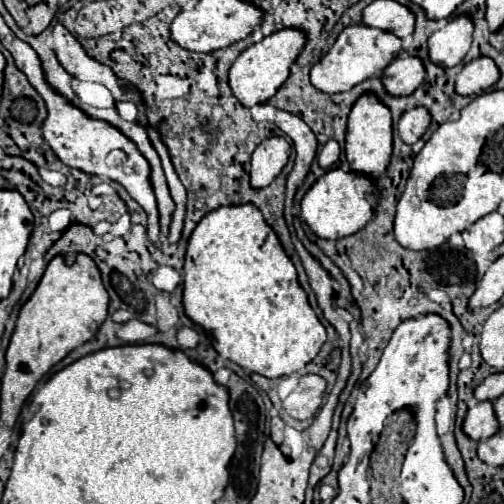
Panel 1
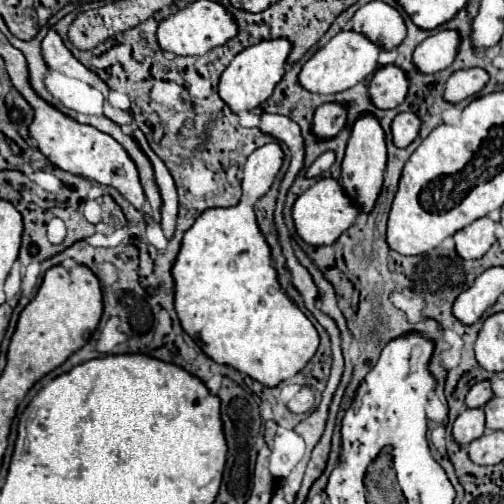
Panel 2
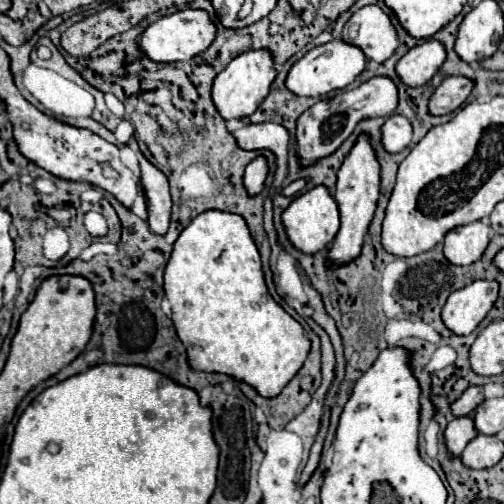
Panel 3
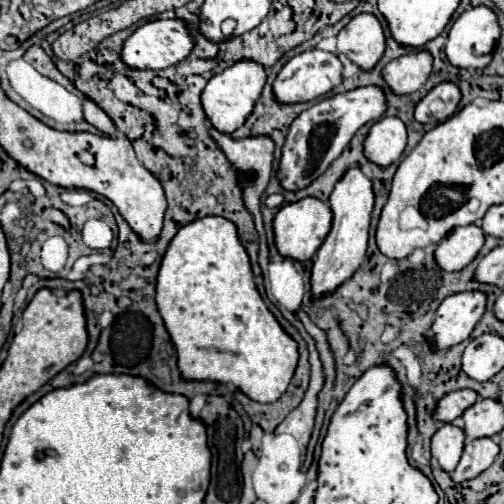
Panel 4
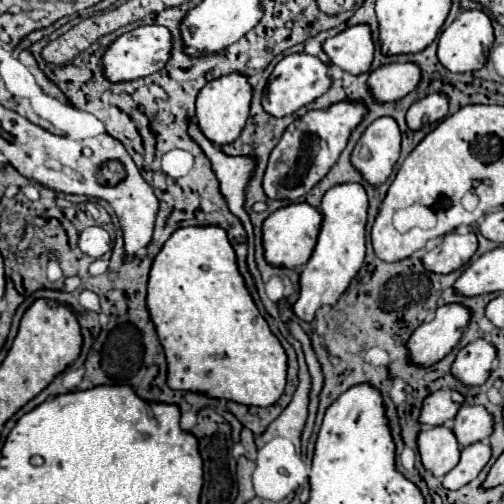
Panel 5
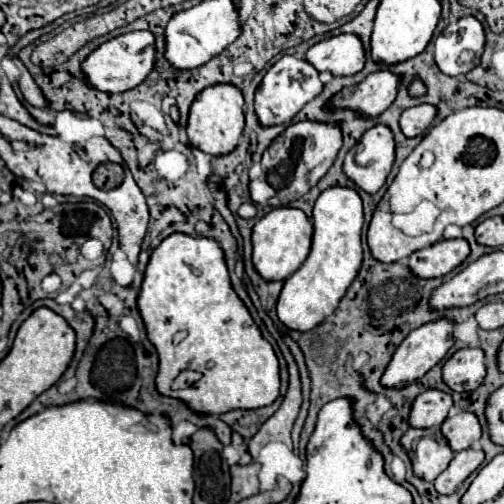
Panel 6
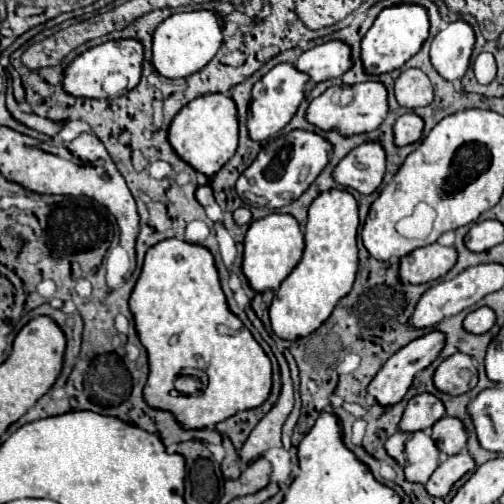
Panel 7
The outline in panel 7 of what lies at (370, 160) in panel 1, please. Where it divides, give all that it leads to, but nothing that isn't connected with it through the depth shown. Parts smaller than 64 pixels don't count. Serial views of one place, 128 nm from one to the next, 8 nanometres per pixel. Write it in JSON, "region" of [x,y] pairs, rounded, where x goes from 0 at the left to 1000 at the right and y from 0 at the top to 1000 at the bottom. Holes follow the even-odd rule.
{"region":[[[659,373],[651,381],[639,381],[611,417],[611,440],[607,440],[607,492],[603,508],[591,520],[591,528],[575,540],[575,548],[556,563],[556,571],[544,583],[540,607],[536,607],[536,639],[548,667],[567,675],[587,675],[599,667],[619,663],[663,615],[675,591],[683,591],[702,563],[706,536],[710,536],[710,492],[706,492],[706,468],[710,468],[710,401],[690,377]]]}

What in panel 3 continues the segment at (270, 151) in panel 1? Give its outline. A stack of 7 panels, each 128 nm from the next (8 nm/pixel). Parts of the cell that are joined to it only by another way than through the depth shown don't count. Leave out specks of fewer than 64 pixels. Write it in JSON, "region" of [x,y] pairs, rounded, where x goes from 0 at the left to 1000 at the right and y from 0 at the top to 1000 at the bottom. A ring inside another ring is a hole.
{"region":[[[508,310],[492,329],[484,345],[484,369],[496,389],[508,389],[524,377],[524,361],[532,353],[532,317],[528,310]],[[409,417],[389,429],[345,480],[325,575],[385,734],[444,738],[540,790],[587,746],[615,698],[599,643],[532,583],[516,500],[476,425]]]}

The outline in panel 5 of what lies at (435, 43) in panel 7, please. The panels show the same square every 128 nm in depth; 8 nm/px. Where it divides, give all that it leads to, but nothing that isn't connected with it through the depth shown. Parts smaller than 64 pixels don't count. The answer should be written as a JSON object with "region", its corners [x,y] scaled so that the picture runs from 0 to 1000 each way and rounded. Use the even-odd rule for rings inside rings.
{"region":[[[921,20],[877,63],[869,79],[869,119],[893,143],[940,143],[968,123],[968,103],[976,91],[980,91],[980,56],[968,28],[960,28],[956,20]]]}

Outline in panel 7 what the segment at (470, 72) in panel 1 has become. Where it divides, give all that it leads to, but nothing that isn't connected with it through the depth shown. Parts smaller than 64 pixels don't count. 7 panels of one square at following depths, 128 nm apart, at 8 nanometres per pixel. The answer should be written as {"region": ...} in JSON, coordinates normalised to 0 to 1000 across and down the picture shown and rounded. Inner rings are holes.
{"region":[[[806,222],[798,226],[786,246],[782,246],[782,270],[786,270],[786,286],[806,290],[825,282],[837,270],[841,258],[841,238],[825,226],[825,222]]]}

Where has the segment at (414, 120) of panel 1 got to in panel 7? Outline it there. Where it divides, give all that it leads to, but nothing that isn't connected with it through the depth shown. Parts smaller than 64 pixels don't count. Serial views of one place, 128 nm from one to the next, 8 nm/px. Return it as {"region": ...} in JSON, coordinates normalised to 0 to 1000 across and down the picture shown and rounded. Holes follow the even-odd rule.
{"region":[[[750,278],[706,290],[675,317],[663,337],[663,357],[679,369],[702,373],[714,385],[738,385],[762,353],[766,302]]]}

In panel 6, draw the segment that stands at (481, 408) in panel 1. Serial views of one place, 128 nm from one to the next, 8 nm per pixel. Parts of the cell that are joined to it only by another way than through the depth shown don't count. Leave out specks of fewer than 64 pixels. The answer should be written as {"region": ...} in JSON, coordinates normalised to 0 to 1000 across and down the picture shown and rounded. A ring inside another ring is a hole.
{"region":[[[865,845],[841,853],[817,849],[798,865],[794,877],[817,913],[821,940],[849,956],[865,952],[869,940],[877,940],[901,909],[889,873]]]}

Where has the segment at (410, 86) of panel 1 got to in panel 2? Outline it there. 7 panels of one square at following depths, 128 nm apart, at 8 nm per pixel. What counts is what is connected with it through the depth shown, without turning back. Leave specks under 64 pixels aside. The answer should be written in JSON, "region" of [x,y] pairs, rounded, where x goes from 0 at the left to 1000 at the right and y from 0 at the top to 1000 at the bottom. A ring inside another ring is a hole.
{"region":[[[758,131],[746,139],[730,175],[750,214],[786,214],[810,187],[810,147],[790,131]]]}

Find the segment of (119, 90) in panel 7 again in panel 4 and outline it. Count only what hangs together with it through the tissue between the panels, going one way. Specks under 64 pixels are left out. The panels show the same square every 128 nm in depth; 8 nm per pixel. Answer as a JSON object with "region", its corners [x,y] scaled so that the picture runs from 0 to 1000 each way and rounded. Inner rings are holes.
{"region":[[[302,40],[278,52],[250,83],[242,95],[242,119],[258,135],[298,135],[298,139],[321,139],[341,127],[353,127],[377,111],[385,95],[385,75],[369,56],[365,40]]]}

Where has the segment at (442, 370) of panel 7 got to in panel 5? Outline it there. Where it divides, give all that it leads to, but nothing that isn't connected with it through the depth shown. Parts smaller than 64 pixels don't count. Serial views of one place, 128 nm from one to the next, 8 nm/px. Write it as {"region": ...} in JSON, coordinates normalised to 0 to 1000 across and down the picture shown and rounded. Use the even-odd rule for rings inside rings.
{"region":[[[960,671],[940,675],[909,698],[897,722],[897,742],[929,766],[952,766],[968,754],[984,706],[988,698],[976,679]]]}

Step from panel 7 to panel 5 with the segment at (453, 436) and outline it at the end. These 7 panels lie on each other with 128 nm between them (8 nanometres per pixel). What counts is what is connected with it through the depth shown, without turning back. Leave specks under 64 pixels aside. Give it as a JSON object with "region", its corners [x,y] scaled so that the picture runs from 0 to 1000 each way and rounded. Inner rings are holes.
{"region":[[[952,802],[917,806],[909,813],[901,837],[905,837],[905,845],[897,857],[905,861],[909,881],[917,881],[917,885],[964,873],[980,853],[976,821]]]}

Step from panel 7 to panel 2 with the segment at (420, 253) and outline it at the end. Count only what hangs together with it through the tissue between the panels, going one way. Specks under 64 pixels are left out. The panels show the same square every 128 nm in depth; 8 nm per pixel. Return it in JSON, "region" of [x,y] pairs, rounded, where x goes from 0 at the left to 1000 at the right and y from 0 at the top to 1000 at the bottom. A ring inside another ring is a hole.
{"region":[[[948,433],[933,448],[901,464],[905,500],[917,512],[956,512],[972,488],[984,480],[984,440],[972,433]]]}

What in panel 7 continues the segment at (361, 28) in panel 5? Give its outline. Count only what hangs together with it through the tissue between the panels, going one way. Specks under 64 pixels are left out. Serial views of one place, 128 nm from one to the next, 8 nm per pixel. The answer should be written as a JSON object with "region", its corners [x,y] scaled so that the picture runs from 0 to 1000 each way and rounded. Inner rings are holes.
{"region":[[[651,79],[635,91],[623,91],[607,99],[587,123],[587,135],[607,143],[619,163],[675,155],[698,131],[698,95],[679,79]]]}

